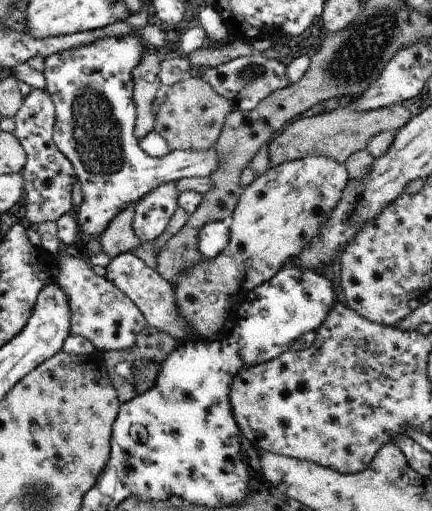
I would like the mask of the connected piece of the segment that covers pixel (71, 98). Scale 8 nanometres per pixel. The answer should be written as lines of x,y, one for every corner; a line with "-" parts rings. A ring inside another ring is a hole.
129,33
121,36
104,36
89,44
71,47
44,58
44,77
46,88
57,107
54,142
59,150
72,162
83,194
76,221
81,241
86,245
90,238
100,237
106,232
110,222
119,213
150,194
158,186
175,182
183,177
208,177
220,161
216,148
206,151
169,151
162,157
148,155
134,135
137,120
133,100
134,82
132,70
142,62
147,54
147,43
139,35

